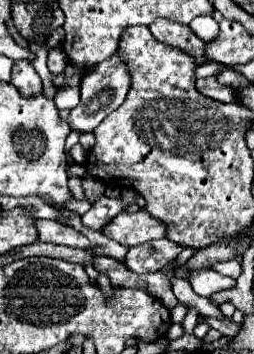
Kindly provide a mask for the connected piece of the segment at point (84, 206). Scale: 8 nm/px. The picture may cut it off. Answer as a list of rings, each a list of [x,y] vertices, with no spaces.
[[[74,198],[62,204],[61,206],[70,211],[78,213],[81,216],[91,208],[91,204],[88,201],[80,201]]]

